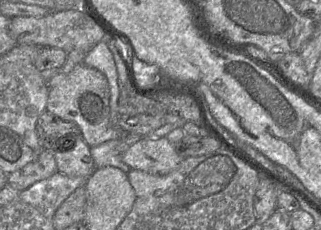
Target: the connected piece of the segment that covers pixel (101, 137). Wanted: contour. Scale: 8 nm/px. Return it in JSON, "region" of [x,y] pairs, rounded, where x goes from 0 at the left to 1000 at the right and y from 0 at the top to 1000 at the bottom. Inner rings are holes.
{"region":[[[237,283],[212,322],[181,322],[150,352],[153,404],[143,483],[240,539],[249,587],[277,639],[340,609],[377,604],[393,583],[343,530],[343,387],[330,330],[308,304]]]}

